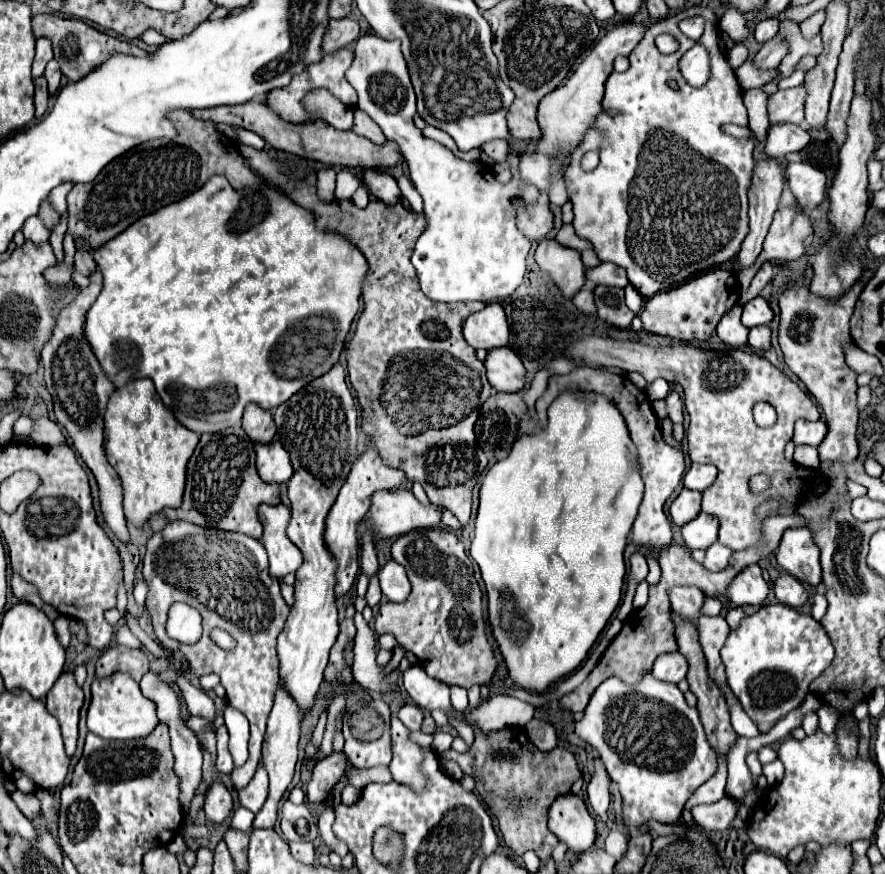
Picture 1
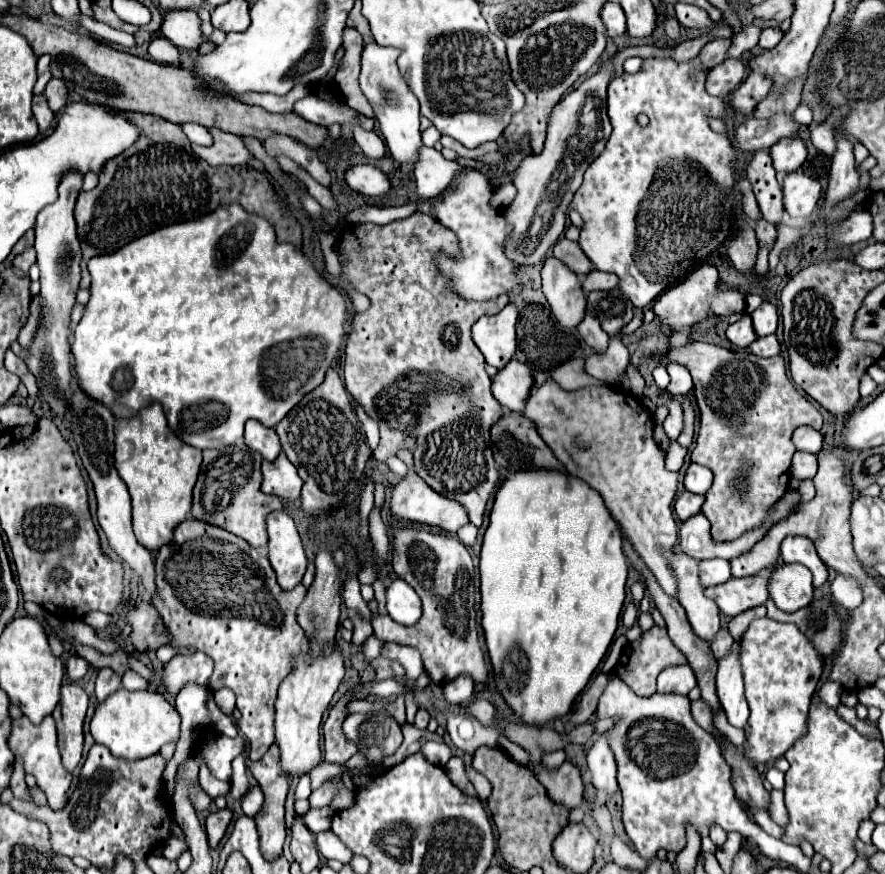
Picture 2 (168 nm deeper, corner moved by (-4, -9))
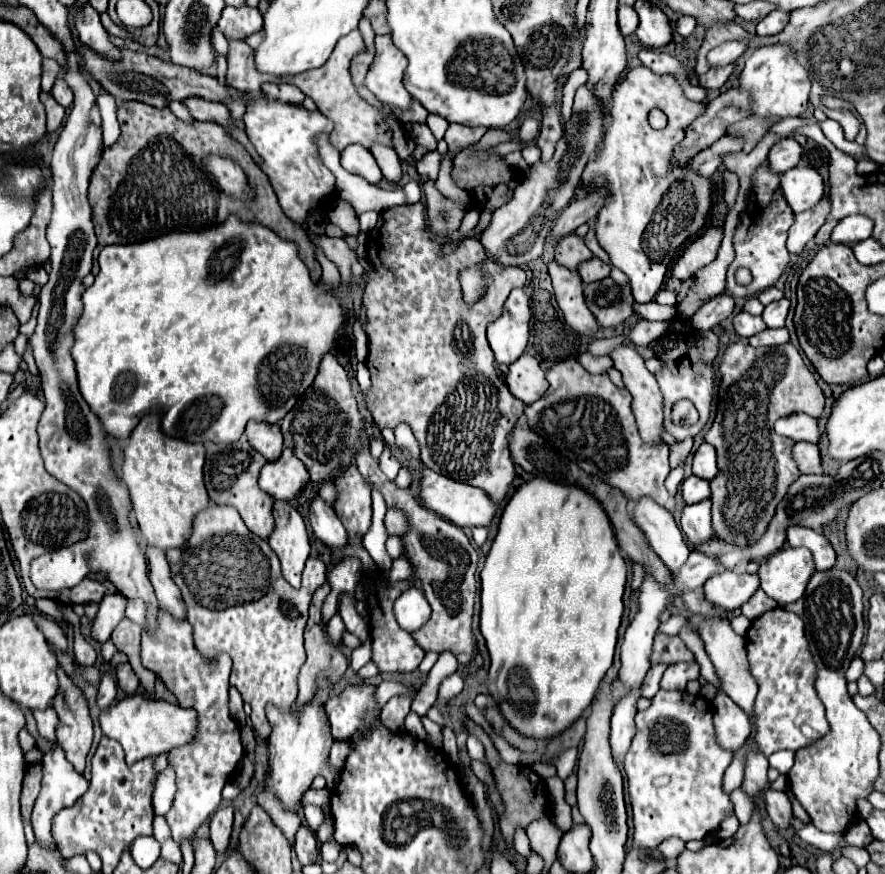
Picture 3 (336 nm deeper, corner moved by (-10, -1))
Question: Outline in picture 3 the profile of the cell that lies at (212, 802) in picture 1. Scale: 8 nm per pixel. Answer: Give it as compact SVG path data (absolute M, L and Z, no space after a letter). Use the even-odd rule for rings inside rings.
M232 806L220 808L210 820L210 840L218 854L224 854L228 850L230 834L232 834L232 820L234 820Z

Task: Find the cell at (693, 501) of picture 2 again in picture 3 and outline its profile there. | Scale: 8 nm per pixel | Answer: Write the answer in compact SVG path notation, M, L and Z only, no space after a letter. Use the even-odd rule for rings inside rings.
M694 474L682 480L682 498L686 504L696 504L702 502L710 496L710 488L708 488L708 480L704 478L696 478Z

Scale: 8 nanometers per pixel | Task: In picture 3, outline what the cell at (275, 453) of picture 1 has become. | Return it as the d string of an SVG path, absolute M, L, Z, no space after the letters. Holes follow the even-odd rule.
M284 448L282 456L276 462L264 464L258 484L274 500L292 500L300 494L308 480L308 470L302 466L292 450Z

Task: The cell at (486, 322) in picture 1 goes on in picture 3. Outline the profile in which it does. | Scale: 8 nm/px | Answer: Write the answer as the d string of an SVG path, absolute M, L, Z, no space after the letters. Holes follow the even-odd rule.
M522 288L512 290L504 304L504 314L488 328L488 344L498 364L510 366L524 354L530 338L530 318L530 298Z

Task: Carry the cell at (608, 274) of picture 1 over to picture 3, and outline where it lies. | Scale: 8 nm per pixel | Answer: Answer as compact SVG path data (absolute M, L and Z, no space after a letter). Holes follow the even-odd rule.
M590 258L590 260L584 260L584 262L580 264L578 272L580 272L580 278L582 278L584 284L588 284L588 282L598 282L598 280L610 276L610 264L602 262L600 258Z

